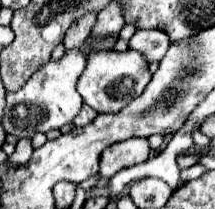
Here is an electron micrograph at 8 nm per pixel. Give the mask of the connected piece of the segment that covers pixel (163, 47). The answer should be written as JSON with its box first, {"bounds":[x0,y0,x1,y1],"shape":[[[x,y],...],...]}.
{"bounds":[129,30,169,64],"shape":[[[137,30],[129,40],[129,48],[143,54],[143,58],[151,64],[159,62],[165,56],[169,48],[169,38],[161,30]]]}

